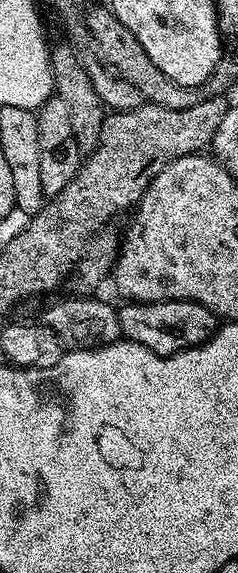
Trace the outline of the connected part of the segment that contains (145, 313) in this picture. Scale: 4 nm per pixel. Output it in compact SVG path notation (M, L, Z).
M167 300L166 302L126 301L117 311L121 338L126 342L138 342L143 348L151 348L159 356L174 354L192 346L203 344L219 325L218 315L210 312L203 304L187 300Z

